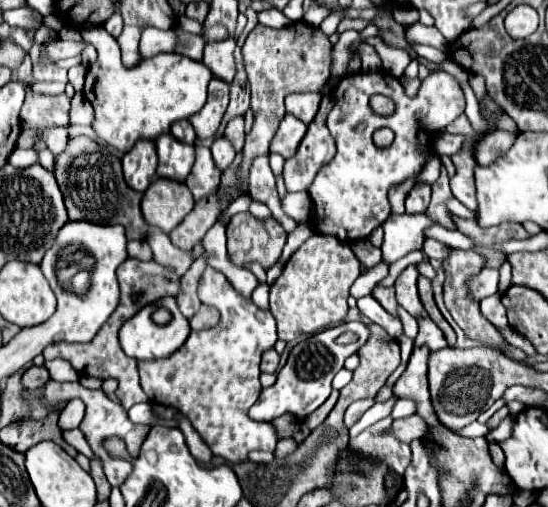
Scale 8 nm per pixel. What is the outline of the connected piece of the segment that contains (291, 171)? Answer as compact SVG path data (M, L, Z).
M323 96L317 116L307 128L305 138L301 140L297 154L285 160L283 178L287 192L299 192L311 186L313 178L321 170L321 166L329 164L335 156L335 140L327 130L327 114L333 108L333 98Z

